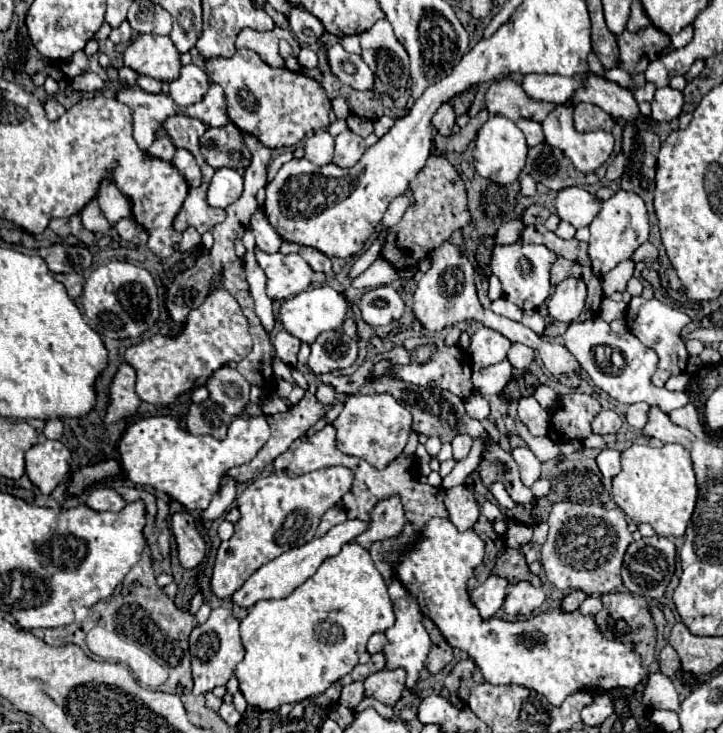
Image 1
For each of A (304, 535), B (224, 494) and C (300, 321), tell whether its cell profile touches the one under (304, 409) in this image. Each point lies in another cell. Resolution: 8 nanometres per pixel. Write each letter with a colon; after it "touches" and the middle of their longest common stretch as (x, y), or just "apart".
A: touches (253, 480)
B: touches (234, 479)
C: apart

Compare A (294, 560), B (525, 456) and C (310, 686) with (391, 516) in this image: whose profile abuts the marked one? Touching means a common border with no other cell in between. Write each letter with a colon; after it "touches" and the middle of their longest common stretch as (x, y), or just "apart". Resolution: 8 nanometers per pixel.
A: touches (363, 532)
B: apart
C: touches (361, 545)

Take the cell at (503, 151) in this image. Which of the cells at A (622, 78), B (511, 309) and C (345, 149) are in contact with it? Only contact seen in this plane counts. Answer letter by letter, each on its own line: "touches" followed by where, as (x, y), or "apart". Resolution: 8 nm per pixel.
A: apart
B: apart
C: apart

